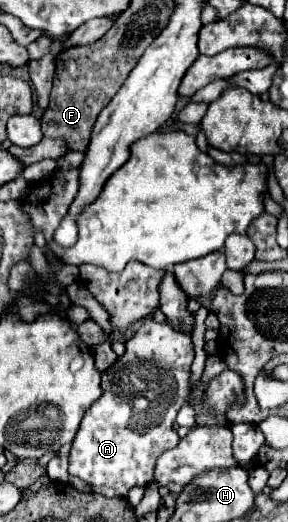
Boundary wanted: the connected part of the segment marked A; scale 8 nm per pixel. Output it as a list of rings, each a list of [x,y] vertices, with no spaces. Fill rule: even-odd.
[[[144,319],[140,329],[130,341],[126,341],[126,353],[120,355],[102,373],[102,395],[86,411],[80,429],[72,441],[70,449],[70,475],[82,479],[92,493],[112,497],[124,497],[134,485],[148,485],[154,477],[156,459],[168,447],[176,447],[180,437],[174,431],[174,419],[180,407],[186,403],[190,389],[190,365],[194,359],[192,337],[188,333],[172,329],[168,323],[156,323],[154,319]]]

